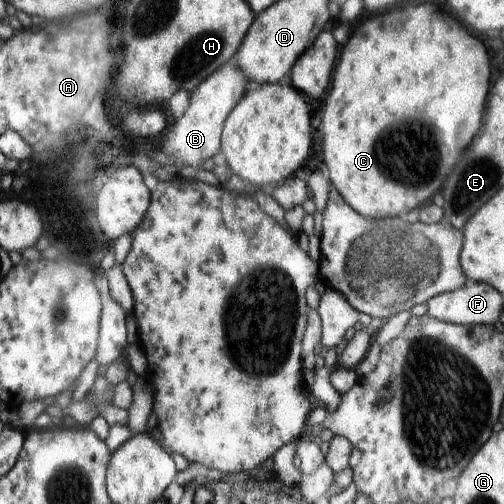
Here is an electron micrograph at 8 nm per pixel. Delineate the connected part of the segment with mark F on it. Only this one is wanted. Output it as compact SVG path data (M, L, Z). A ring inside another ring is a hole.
M468 279L459 290L438 294L425 304L430 317L472 328L499 321L503 312L501 296L488 284Z

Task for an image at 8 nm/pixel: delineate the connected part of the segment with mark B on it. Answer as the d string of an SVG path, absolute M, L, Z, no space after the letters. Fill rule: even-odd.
M232 58L229 64L215 71L191 92L190 106L184 115L172 124L172 132L164 140L164 148L180 162L198 169L205 161L218 155L221 150L221 133L224 122L236 104L243 98L248 87L252 87Z

